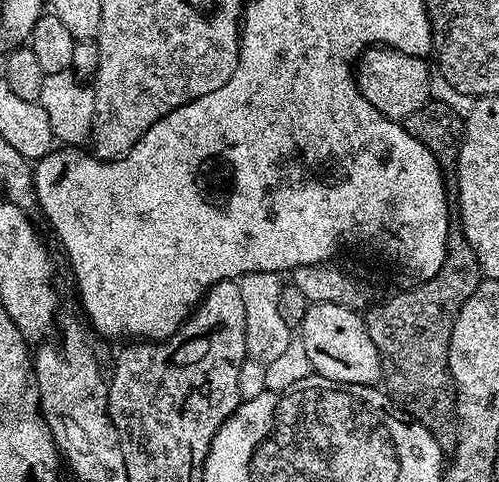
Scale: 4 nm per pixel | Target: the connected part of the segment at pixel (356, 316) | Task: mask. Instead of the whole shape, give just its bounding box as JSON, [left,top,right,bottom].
[299,303,381,386]

